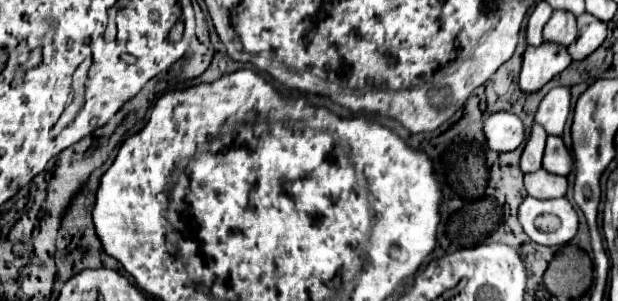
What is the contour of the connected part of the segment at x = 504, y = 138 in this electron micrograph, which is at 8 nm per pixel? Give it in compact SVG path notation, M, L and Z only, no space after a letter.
M500 110L484 116L482 120L482 134L490 150L508 152L518 148L524 142L524 126L520 118L512 112Z

